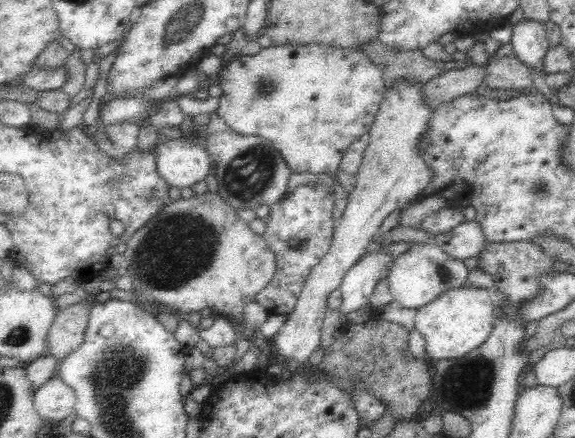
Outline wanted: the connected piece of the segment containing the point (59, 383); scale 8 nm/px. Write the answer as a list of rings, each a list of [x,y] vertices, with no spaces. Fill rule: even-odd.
[[[59,376],[50,378],[34,391],[34,407],[43,421],[63,421],[74,414],[75,403],[76,396],[73,389]]]

